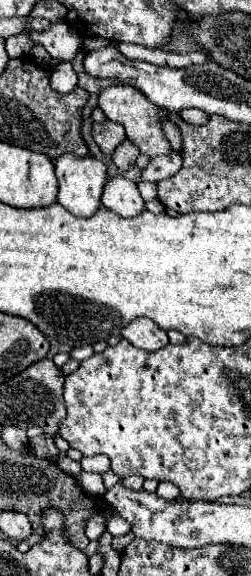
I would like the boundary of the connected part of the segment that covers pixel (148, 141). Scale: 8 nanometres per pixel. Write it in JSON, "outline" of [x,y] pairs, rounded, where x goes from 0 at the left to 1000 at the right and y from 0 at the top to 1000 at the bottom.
{"outline":[[[446,146],[398,160],[390,184],[406,188],[406,194],[422,198],[430,208],[494,219],[502,240],[518,247],[534,247],[566,267],[606,274],[606,271],[677,264],[677,247],[661,243],[661,236],[645,229],[645,215],[637,215],[661,198],[653,198],[653,191],[622,188],[590,170],[574,170],[574,163],[558,163],[558,156],[542,156],[510,146]]]}

